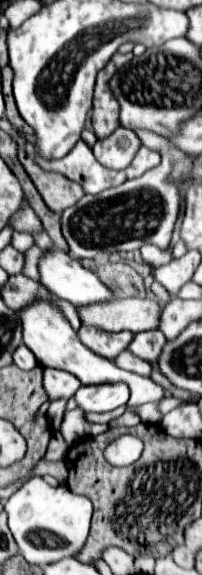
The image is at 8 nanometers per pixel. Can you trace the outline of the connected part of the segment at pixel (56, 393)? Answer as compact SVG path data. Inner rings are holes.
M43 368L43 388L51 400L71 398L79 386L81 382L77 382L73 374L57 368Z

